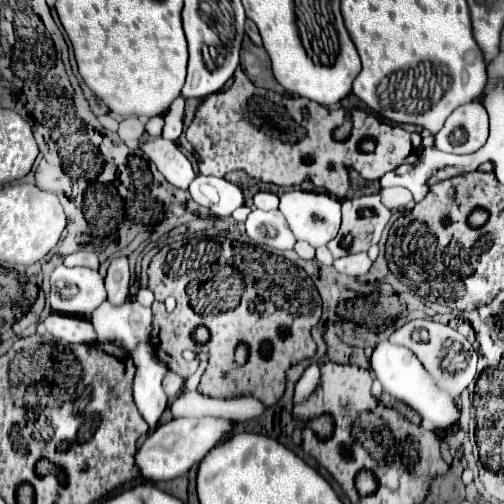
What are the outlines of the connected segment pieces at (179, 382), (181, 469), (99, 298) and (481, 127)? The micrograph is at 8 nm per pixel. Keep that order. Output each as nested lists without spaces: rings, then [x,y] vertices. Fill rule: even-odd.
[[[169,372],[169,374],[165,376],[165,380],[163,380],[163,388],[165,388],[165,392],[167,392],[169,398],[175,398],[175,396],[179,394],[181,386],[183,386],[183,378],[177,376],[175,372]]]
[[[177,418],[167,424],[157,426],[147,440],[141,444],[141,448],[135,454],[135,468],[139,470],[139,476],[147,482],[159,482],[159,480],[173,480],[175,476],[181,476],[189,472],[193,464],[197,464],[215,444],[227,436],[227,432],[233,428],[233,422],[223,418]]]
[[[61,264],[51,274],[48,299],[55,312],[89,318],[91,312],[107,300],[107,292],[97,270],[67,268]]]
[[[481,102],[459,106],[435,136],[437,148],[451,154],[471,154],[487,142],[489,116]]]

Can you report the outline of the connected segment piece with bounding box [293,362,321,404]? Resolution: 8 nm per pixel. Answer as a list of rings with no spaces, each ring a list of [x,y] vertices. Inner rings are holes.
[[[313,362],[303,374],[301,378],[297,380],[295,384],[295,394],[293,394],[293,404],[301,404],[309,398],[309,394],[315,392],[315,388],[319,386],[321,382],[321,370],[319,370],[319,364]]]

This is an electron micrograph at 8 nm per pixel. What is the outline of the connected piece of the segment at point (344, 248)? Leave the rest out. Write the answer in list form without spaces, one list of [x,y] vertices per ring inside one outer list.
[[[379,194],[343,200],[343,224],[335,240],[327,244],[335,258],[367,252],[379,242],[393,212],[381,202]]]

